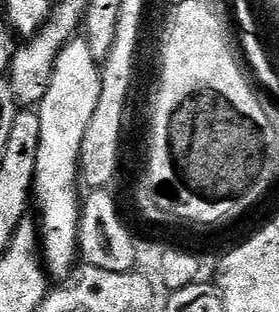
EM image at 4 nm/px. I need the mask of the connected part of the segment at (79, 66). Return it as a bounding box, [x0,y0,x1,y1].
[32,38,101,278]

